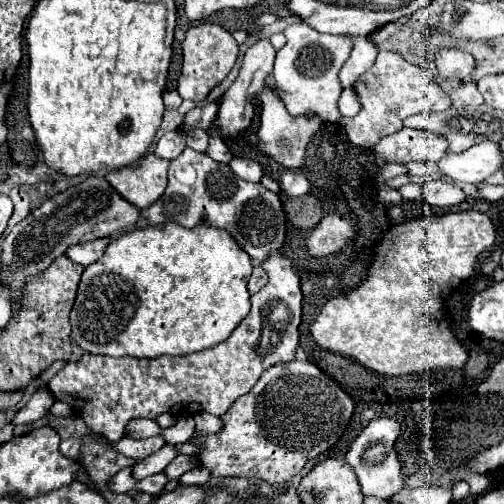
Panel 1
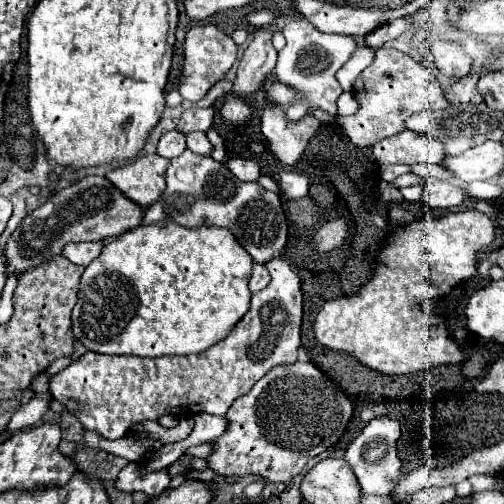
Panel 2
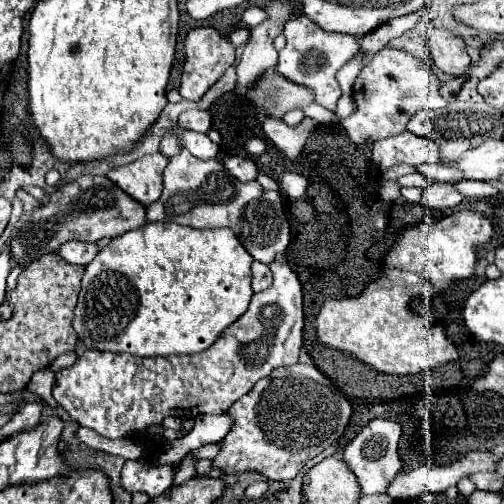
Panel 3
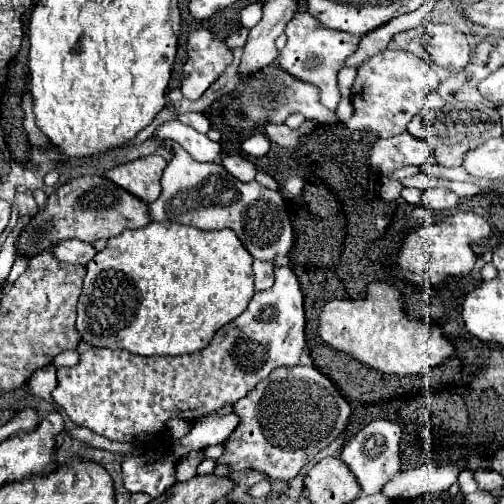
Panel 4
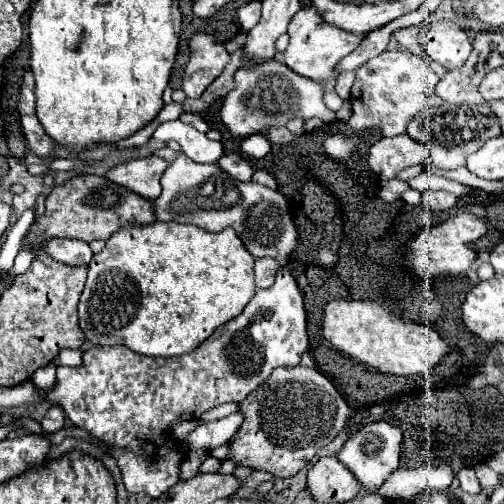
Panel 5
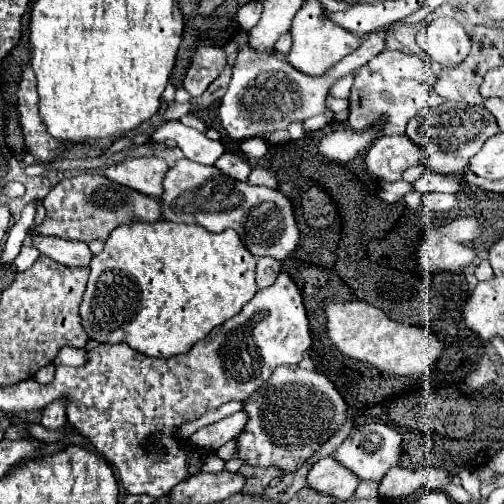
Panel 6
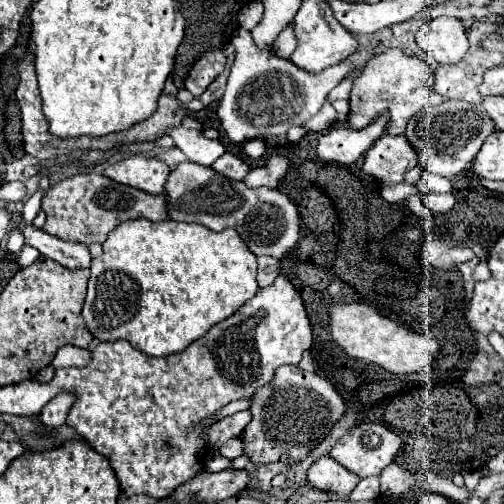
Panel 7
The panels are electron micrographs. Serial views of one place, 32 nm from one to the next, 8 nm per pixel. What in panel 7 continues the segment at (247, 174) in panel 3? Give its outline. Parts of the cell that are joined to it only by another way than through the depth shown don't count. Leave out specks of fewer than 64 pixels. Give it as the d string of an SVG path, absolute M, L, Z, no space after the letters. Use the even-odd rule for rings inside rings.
M230 152L222 154L222 156L212 164L212 168L214 168L216 172L220 172L220 174L232 178L232 180L244 180L244 176L246 176L248 170L250 170L246 162L242 162L238 156L234 156L234 154L230 154Z

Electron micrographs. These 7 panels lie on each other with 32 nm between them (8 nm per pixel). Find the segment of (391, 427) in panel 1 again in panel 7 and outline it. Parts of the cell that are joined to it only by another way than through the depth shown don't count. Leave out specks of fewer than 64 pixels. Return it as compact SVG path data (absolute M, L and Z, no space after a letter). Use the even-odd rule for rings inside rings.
M371 423L370 426L354 426L330 452L336 462L360 478L380 476L400 450L398 434L380 424Z

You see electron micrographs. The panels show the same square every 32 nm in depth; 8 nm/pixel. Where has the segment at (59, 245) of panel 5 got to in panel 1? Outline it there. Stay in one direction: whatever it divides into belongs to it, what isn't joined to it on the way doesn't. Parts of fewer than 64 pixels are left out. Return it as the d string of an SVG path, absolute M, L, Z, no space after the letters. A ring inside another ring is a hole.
M98 238L98 240L94 240L94 242L84 242L84 244L72 246L72 248L68 248L66 256L68 256L70 260L74 260L76 264L90 266L90 264L94 264L96 260L102 258L108 242L110 242L110 238Z

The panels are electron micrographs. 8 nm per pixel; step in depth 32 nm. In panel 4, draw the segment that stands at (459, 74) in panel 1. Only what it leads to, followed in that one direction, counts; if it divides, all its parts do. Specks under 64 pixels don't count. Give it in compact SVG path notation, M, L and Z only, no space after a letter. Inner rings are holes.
M436 24L426 28L424 46L432 54L432 60L448 72L460 72L470 60L468 38L462 32L450 32L448 24Z

